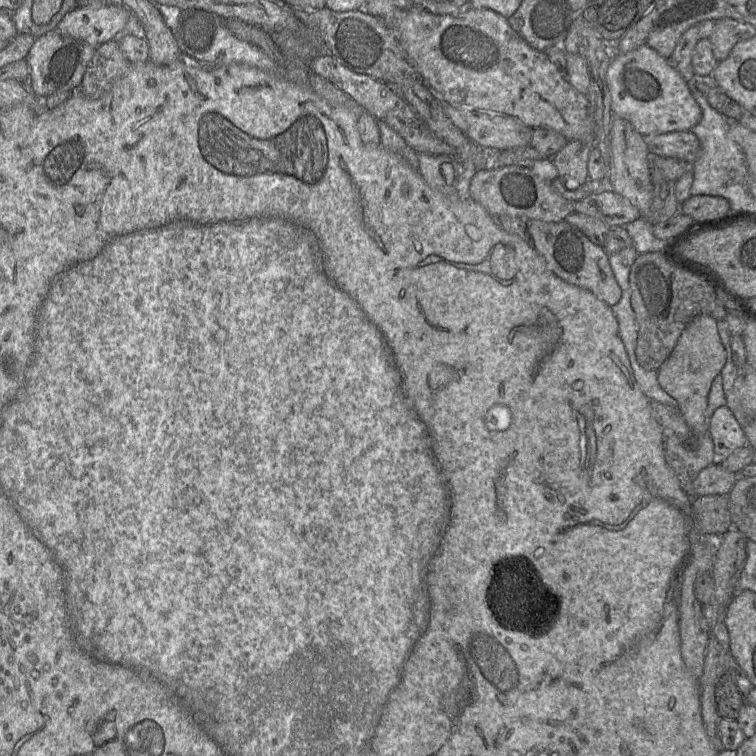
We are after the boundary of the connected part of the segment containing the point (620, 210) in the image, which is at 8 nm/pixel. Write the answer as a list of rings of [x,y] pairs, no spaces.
[[[605,189],[577,201],[574,213],[594,217],[610,227],[625,226],[641,216],[636,206],[611,189]]]

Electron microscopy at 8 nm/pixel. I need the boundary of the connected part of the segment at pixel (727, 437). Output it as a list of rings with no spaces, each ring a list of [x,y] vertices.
[[[726,405],[718,408],[710,418],[709,434],[714,443],[716,463],[748,444],[742,426]]]

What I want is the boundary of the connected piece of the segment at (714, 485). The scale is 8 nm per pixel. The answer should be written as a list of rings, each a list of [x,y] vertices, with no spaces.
[[[713,464],[703,469],[692,482],[695,497],[727,495],[733,489],[739,474],[726,470],[720,464]]]

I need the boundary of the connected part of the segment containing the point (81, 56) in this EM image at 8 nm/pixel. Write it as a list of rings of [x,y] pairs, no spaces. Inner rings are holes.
[[[56,29],[36,37],[25,58],[30,68],[29,89],[38,99],[44,99],[58,91],[76,91],[95,48],[83,40],[64,36]]]

